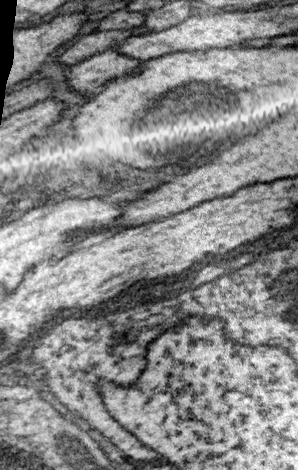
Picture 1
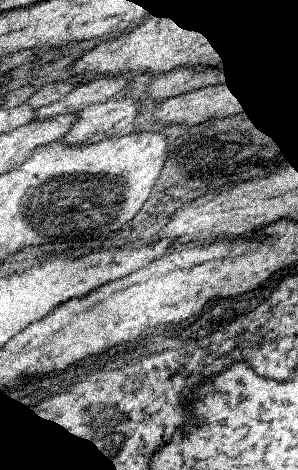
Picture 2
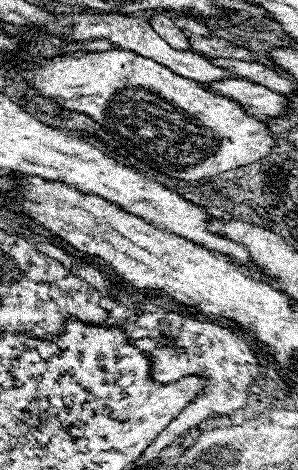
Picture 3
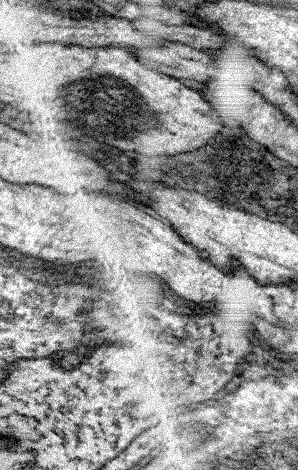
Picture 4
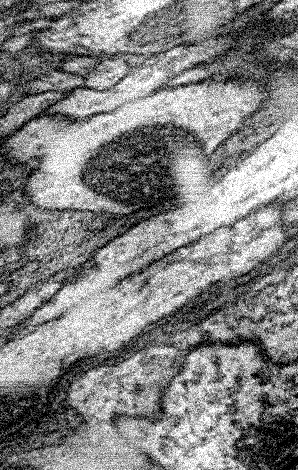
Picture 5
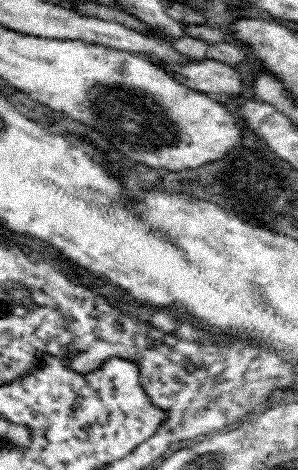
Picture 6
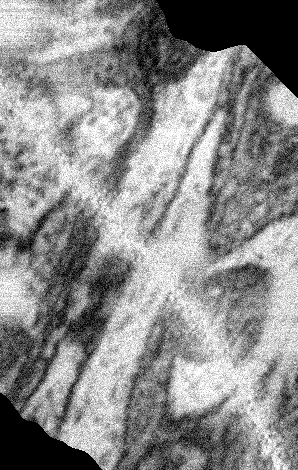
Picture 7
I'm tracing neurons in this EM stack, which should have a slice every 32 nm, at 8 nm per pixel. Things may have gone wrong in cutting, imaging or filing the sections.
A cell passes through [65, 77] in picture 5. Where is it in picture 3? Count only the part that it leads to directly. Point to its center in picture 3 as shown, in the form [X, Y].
[214, 48]

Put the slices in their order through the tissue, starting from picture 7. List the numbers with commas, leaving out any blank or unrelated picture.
7, 5, 3, 1, 2, 4, 6

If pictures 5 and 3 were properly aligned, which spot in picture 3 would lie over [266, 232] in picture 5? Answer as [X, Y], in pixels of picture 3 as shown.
[51, 207]

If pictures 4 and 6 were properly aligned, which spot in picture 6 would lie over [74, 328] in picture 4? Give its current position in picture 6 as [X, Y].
[85, 332]

